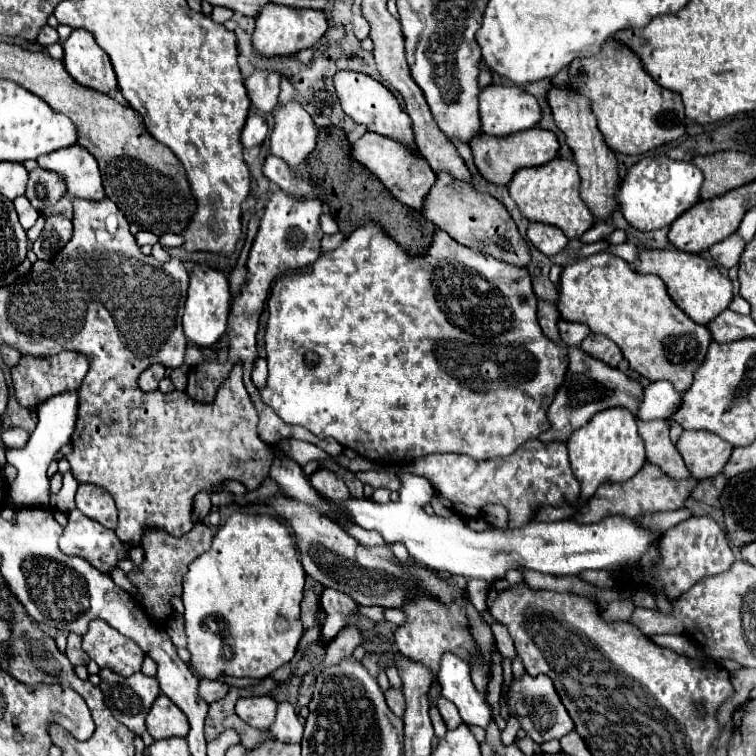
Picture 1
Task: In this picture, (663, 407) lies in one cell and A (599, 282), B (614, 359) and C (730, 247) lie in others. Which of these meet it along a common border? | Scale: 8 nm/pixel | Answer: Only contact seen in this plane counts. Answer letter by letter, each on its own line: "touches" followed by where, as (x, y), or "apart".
A: touches (670, 382)
B: apart
C: apart

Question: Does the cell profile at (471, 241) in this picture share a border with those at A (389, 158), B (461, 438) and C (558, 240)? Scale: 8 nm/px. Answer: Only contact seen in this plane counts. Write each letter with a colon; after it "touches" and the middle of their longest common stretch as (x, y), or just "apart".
A: touches (429, 190)
B: touches (478, 251)
C: touches (527, 241)

